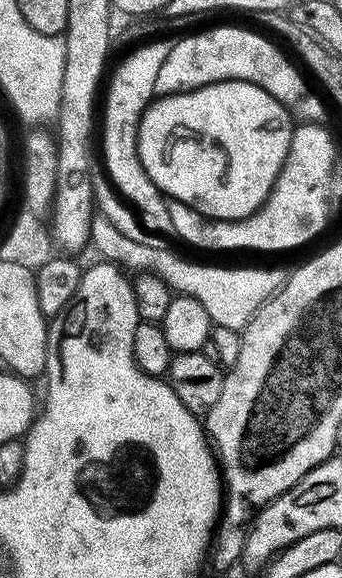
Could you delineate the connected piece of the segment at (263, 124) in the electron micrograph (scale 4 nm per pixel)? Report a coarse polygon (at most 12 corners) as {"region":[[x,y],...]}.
{"region":[[251,81],[159,96],[148,179],[212,220],[268,199],[296,121]]}

